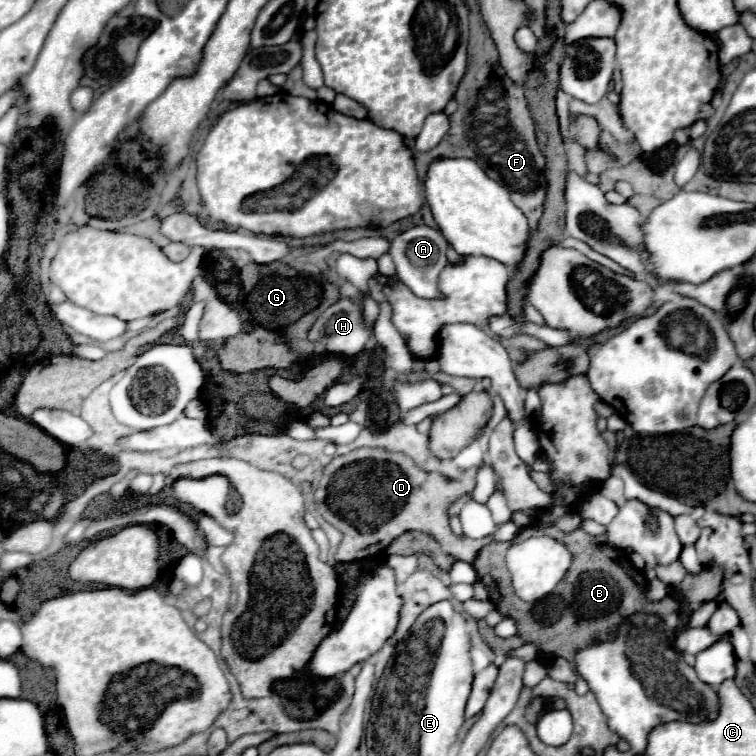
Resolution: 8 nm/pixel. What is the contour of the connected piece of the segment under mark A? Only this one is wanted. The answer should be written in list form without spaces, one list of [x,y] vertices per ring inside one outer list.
[[[414,227],[400,233],[392,241],[388,253],[396,263],[398,281],[402,281],[414,295],[424,299],[442,299],[442,293],[438,289],[438,277],[440,277],[440,267],[446,267],[446,249],[448,243],[444,241],[440,231],[430,227]]]

